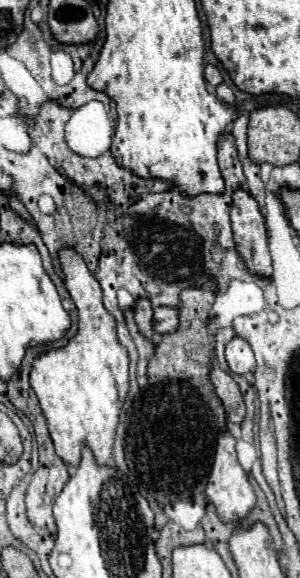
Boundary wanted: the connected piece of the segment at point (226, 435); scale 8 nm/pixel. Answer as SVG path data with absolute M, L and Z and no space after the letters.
M229 430L221 432L219 442L217 442L217 452L215 452L215 460L213 460L213 468L209 474L209 484L207 484L207 502L215 504L217 514L221 516L223 522L235 522L243 516L247 516L253 506L255 506L255 492L251 488L249 476L247 472L241 468L241 464L237 462L237 452L235 452L235 438Z

